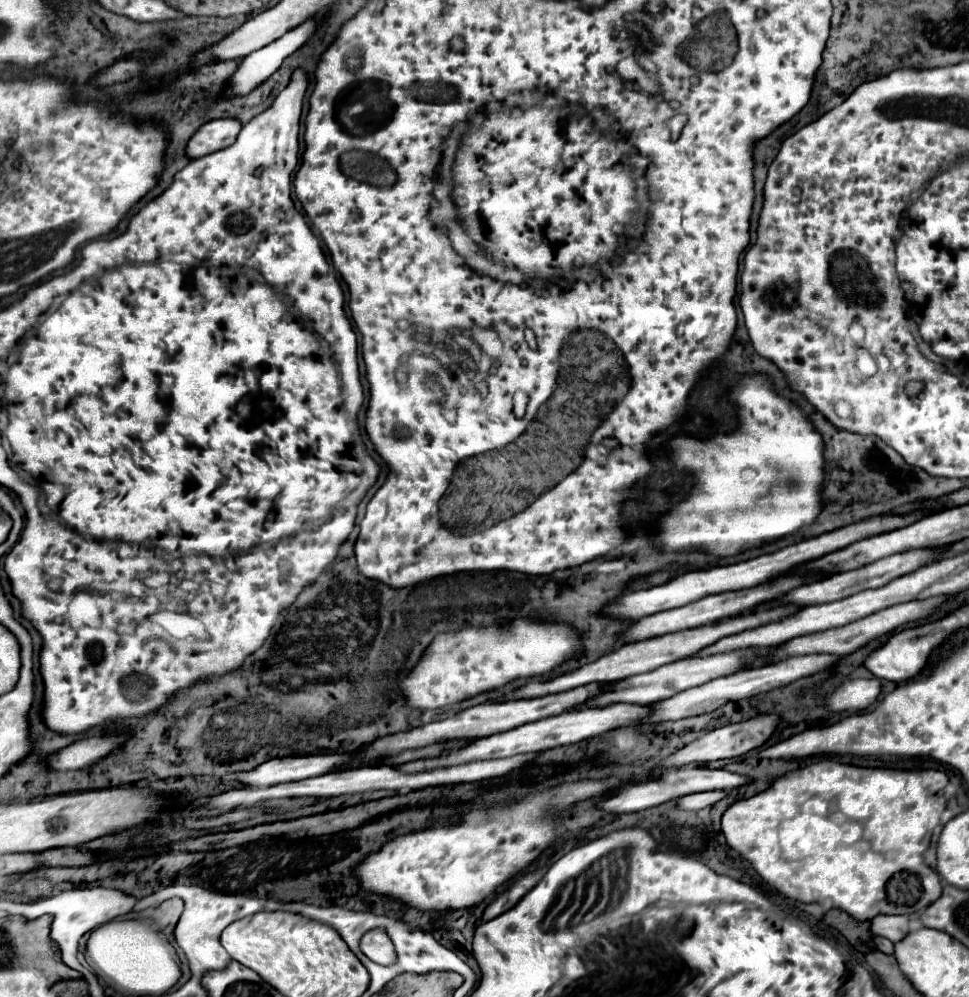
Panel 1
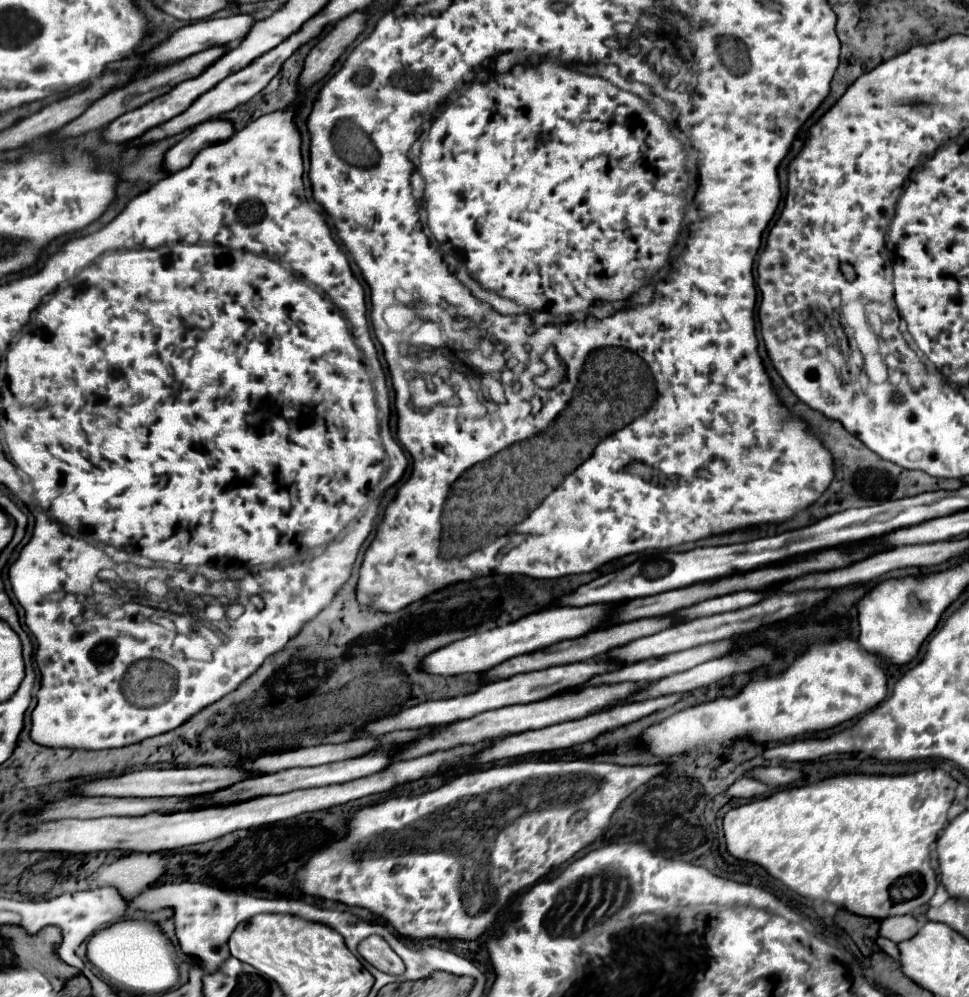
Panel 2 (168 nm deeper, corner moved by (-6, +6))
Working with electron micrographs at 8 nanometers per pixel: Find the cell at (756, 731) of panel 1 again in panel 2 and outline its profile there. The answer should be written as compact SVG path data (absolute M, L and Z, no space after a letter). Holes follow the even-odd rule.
M526 760L460 776L432 792L412 798L392 798L356 812L348 836L316 852L302 866L298 872L300 888L312 896L368 908L386 918L402 936L416 942L426 938L474 940L508 906L512 894L532 886L558 868L558 864L594 842L606 830L618 804L658 774L660 768L652 764L618 766L582 760L564 764Z

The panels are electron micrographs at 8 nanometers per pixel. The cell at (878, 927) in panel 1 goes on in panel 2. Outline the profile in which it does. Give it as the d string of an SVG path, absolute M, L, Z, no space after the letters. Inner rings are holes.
M904 914L904 916L888 916L880 922L880 936L892 940L892 942L902 942L902 940L908 940L912 938L916 932L920 930L918 926L918 920L910 914Z

